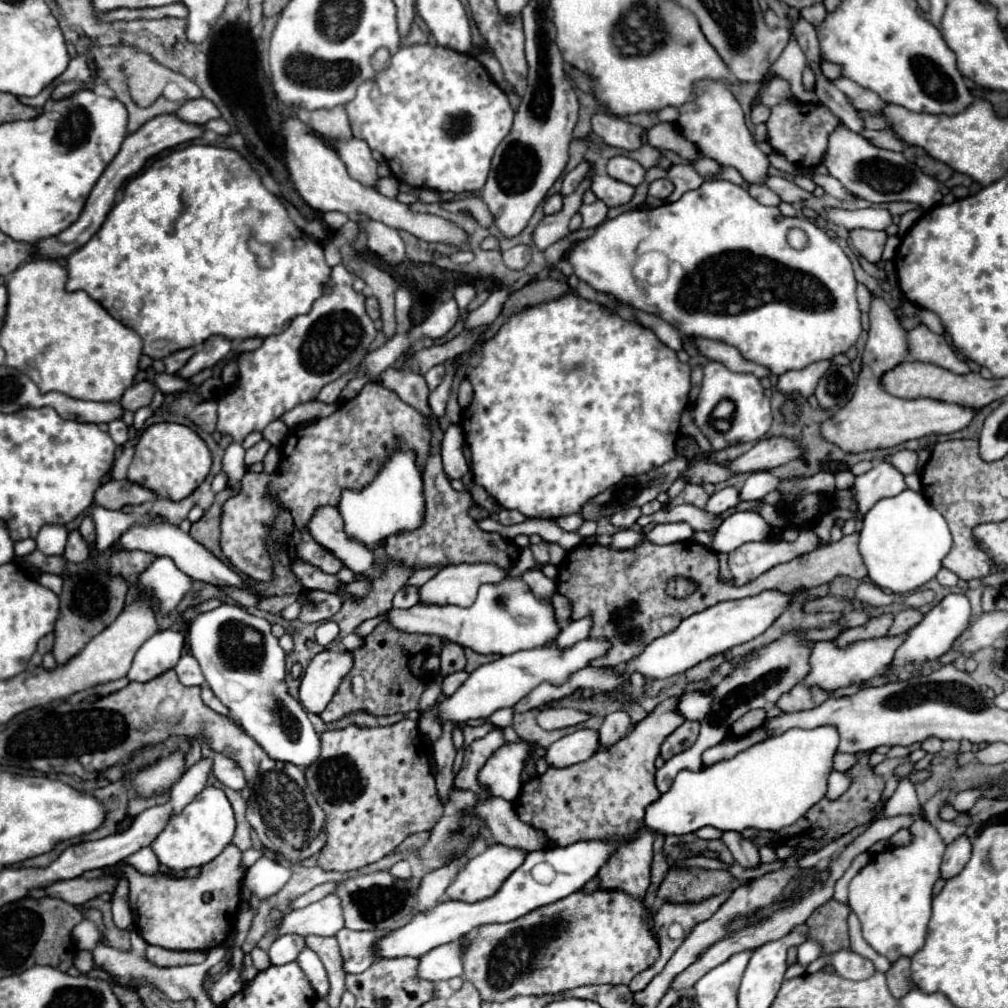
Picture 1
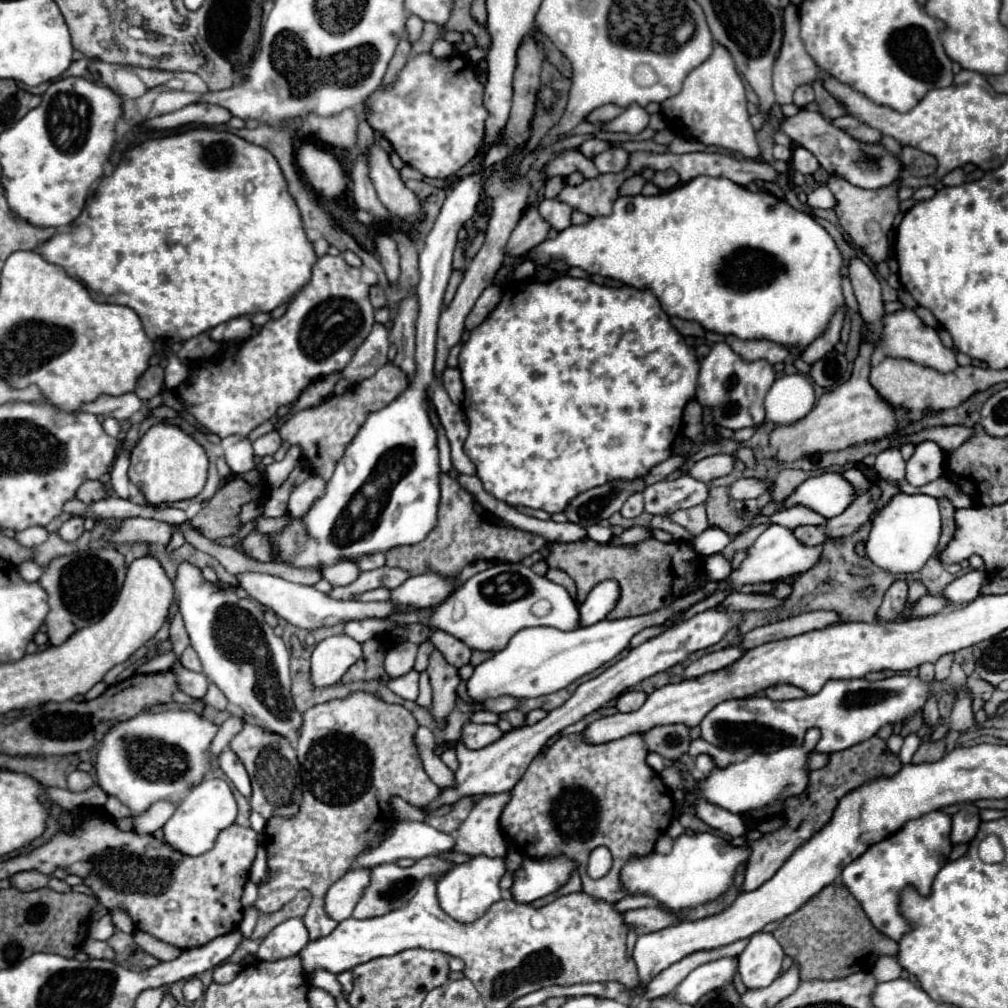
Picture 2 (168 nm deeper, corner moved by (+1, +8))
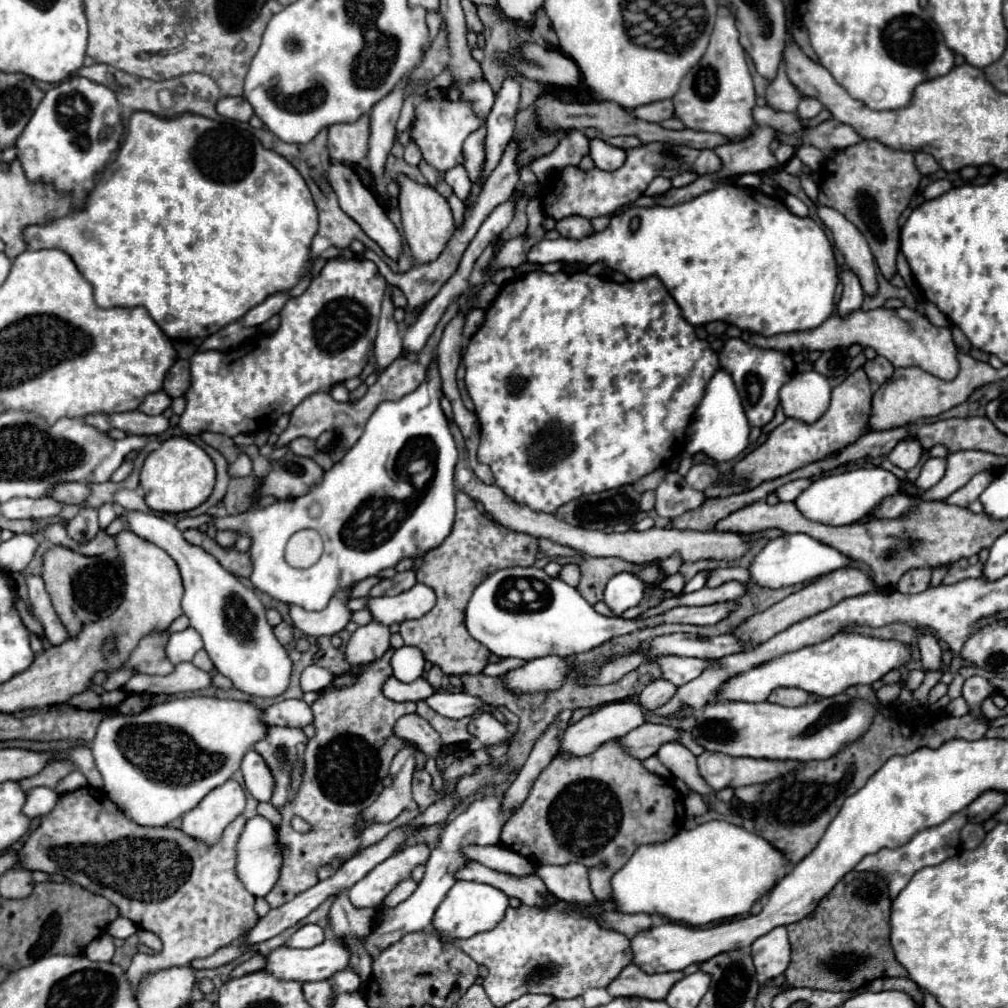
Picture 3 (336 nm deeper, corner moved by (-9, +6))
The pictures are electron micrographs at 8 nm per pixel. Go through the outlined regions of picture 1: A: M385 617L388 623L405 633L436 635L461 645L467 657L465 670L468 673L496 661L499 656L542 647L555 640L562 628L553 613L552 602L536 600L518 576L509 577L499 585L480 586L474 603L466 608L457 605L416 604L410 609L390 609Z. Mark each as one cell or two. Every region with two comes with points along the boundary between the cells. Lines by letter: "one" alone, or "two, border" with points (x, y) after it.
A: two, border (464, 648), (468, 647), (484, 654), (495, 653), (498, 656)

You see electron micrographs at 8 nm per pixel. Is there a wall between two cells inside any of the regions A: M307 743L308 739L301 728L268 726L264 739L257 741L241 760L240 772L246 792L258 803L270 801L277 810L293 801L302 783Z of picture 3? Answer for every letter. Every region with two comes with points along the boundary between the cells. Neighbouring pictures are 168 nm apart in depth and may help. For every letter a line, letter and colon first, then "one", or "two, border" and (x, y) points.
A: two, border (252, 750), (262, 758), (273, 779), (270, 800)

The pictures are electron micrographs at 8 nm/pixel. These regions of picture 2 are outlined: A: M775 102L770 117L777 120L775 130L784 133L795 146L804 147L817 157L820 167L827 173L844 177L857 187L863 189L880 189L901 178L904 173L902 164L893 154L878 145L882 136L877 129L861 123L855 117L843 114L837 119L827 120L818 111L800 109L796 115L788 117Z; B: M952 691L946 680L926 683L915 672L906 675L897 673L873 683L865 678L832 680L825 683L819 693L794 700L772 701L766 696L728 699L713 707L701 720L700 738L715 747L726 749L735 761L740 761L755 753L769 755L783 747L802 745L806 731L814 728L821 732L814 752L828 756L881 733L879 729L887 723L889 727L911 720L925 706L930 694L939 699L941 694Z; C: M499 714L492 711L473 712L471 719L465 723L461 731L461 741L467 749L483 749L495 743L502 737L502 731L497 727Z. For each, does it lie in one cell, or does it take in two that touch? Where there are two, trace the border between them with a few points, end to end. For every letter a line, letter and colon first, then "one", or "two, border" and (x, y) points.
A: two, border (831, 120), (836, 127), (846, 132), (852, 138), (877, 144)
B: one
C: two, border (470, 719), (472, 722), (495, 724)

